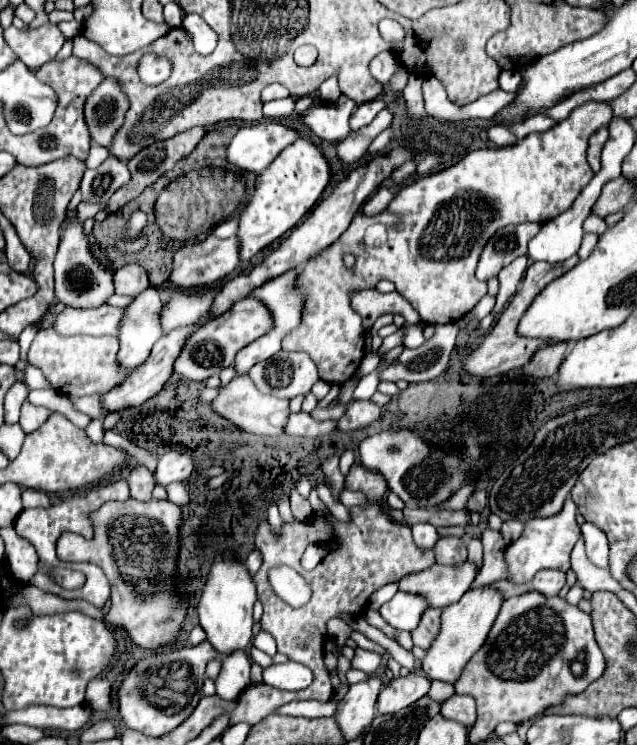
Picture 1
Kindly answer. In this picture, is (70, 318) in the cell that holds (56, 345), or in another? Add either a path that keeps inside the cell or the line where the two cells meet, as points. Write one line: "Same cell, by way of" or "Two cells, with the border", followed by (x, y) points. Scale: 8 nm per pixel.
Two cells, with the border (40, 328), (46, 329), (54, 327), (55, 331), (59, 332), (59, 335), (64, 336), (113, 336), (119, 339)

